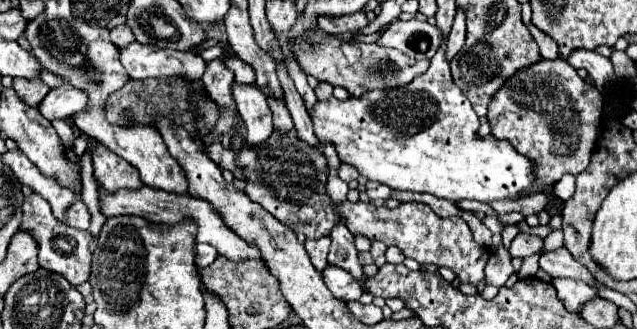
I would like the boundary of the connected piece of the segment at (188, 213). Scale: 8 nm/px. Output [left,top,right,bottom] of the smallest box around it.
[99,187,263,263]

